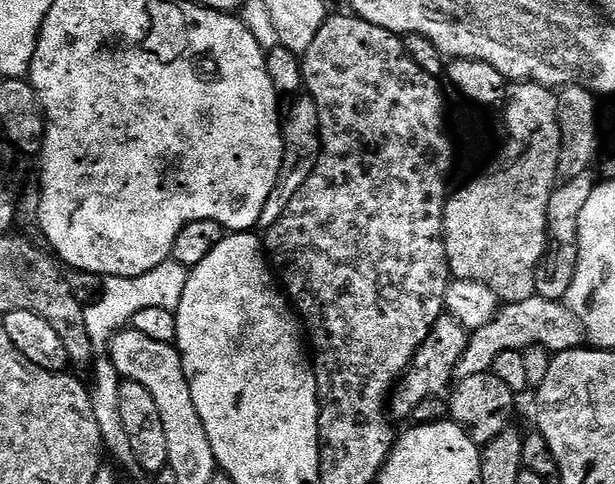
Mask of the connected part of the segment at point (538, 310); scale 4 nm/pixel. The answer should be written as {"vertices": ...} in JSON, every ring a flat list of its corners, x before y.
{"vertices":[[534,295,522,302,504,304,495,318,468,337,468,345,456,367,456,380,465,380,474,374,491,372,498,354,523,352,526,348,542,347,549,354,581,347,586,337,578,318,568,309,567,303,547,300]]}

